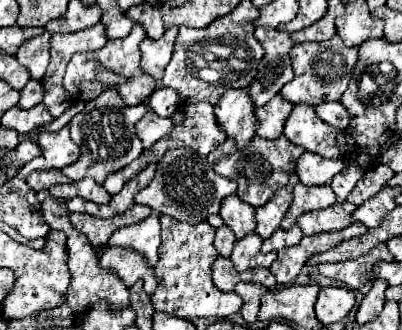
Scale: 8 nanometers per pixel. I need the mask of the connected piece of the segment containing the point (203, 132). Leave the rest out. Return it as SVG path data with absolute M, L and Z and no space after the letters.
M199 102L199 104L183 104L173 116L171 116L171 120L173 120L173 130L167 134L167 136L163 136L159 142L155 142L151 148L147 148L137 160L133 160L131 164L127 164L125 168L121 168L121 170L117 170L117 172L113 172L113 174L109 174L107 178L105 178L105 182L103 182L103 188L109 192L109 194L117 194L121 188L123 188L123 184L127 182L127 180L131 180L135 174L139 174L147 164L151 164L151 162L159 162L161 158L163 158L163 154L167 152L167 148L179 148L179 146L191 146L191 148L195 148L199 154L203 154L203 156L207 156L207 152L213 152L217 146L221 146L223 142L225 142L225 138L227 138L227 134L225 134L225 130L217 124L217 120L215 120L215 112L213 112L213 104L209 104L209 102Z

